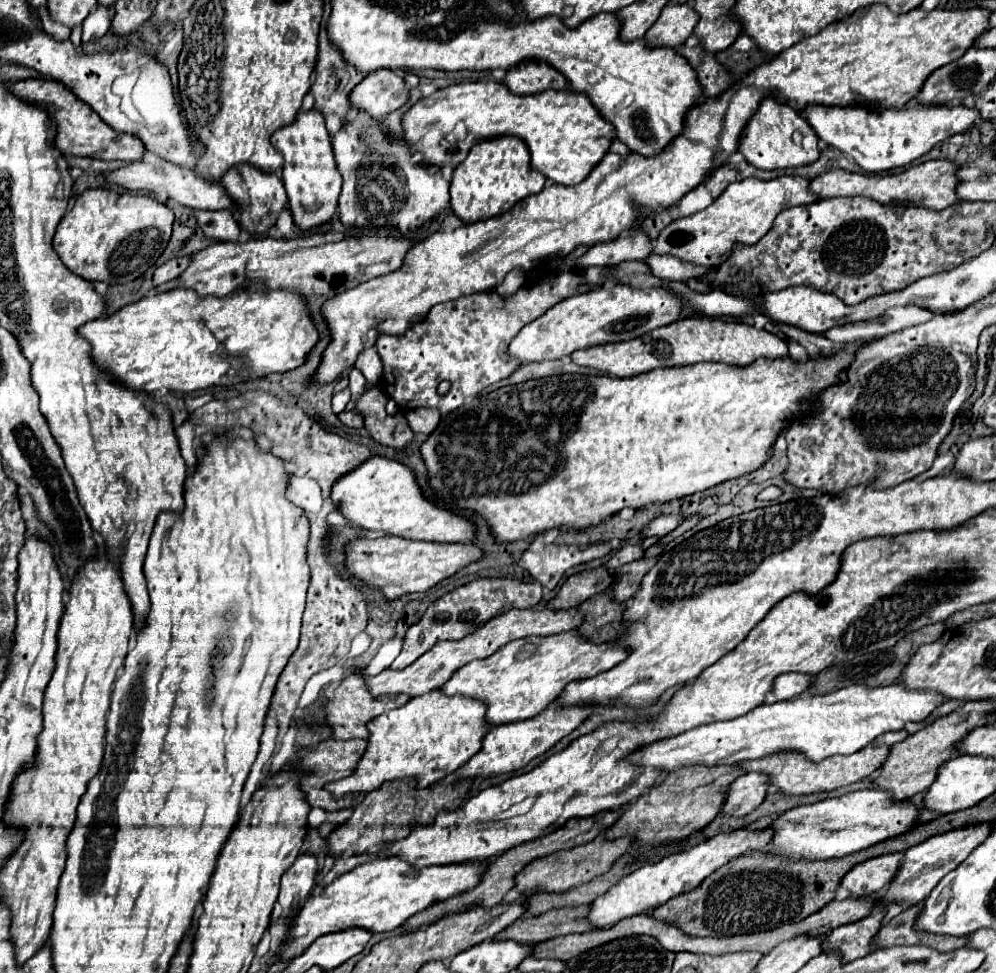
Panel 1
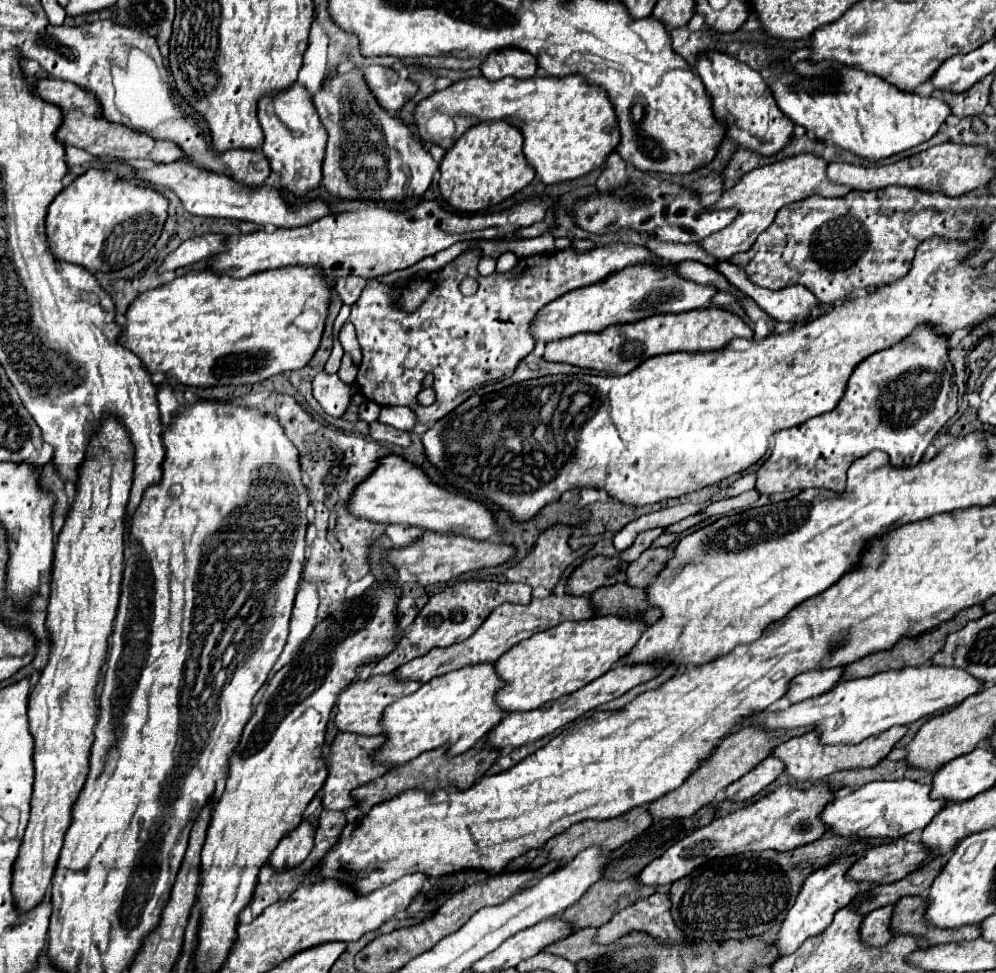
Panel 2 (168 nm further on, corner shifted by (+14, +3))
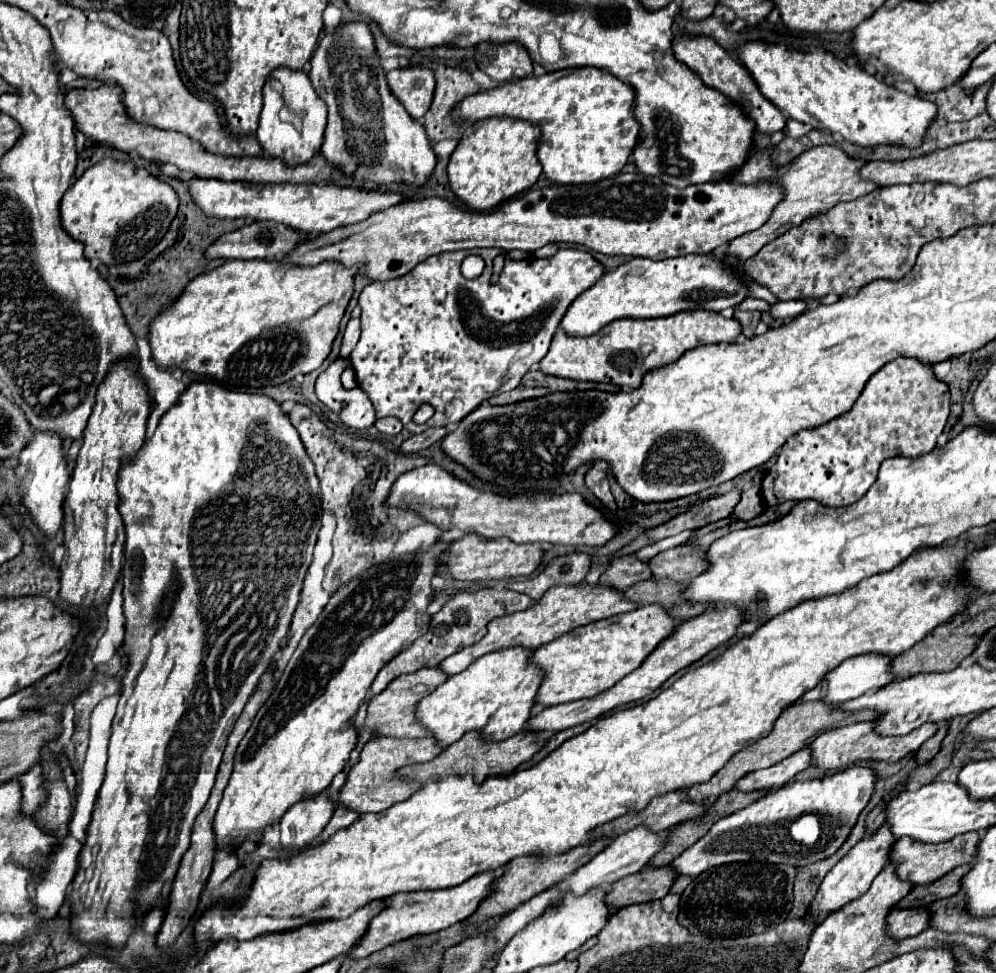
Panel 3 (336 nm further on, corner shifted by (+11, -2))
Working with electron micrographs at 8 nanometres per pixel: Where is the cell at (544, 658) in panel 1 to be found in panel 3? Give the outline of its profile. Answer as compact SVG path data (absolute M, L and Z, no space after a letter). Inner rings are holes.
M646 606L574 628L568 634L536 648L530 662L544 672L544 680L534 702L550 708L600 694L604 688L614 686L620 678L636 670L656 644L676 628L676 624L678 622L668 616L662 606Z

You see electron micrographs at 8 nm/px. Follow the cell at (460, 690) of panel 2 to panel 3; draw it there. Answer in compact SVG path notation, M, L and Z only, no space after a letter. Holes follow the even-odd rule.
M506 648L478 658L464 672L450 676L416 704L418 724L432 732L440 748L454 744L472 730L490 742L500 742L518 734L530 718L534 696L542 682L540 668L528 664L530 654L532 652L524 648Z

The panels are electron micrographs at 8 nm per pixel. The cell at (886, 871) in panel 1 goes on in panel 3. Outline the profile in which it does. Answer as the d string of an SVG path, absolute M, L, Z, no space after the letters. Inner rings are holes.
M968 832L968 834L956 836L954 840L944 842L944 844L922 844L922 842L912 842L912 838L898 838L892 844L888 860L896 866L896 874L900 880L910 882L910 884L928 884L928 882L934 882L936 878L944 876L954 866L970 864L972 850L976 848L978 840L980 840L978 832Z

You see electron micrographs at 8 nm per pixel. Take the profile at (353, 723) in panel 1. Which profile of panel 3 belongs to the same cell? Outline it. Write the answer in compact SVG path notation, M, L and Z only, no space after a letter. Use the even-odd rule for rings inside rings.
M420 668L416 672L402 674L402 676L394 678L386 686L386 690L382 690L380 694L376 694L368 700L368 714L364 720L364 728L370 730L372 734L388 736L388 738L422 738L422 736L428 736L428 730L424 730L422 726L416 726L414 706L420 698L434 692L446 678L448 676L436 668Z

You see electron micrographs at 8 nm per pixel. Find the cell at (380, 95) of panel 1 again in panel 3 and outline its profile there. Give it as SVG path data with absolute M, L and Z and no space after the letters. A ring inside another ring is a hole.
M398 68L386 74L390 92L404 104L412 118L422 118L432 102L434 74L422 68Z

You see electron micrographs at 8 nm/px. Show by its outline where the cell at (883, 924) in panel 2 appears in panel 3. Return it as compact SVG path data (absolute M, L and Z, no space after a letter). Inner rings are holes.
M894 908L886 918L886 934L896 940L916 936L928 928L928 912L924 908Z

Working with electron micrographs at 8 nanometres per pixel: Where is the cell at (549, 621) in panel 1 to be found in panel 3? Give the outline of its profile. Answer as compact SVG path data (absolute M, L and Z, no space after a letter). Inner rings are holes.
M592 584L554 586L542 596L542 600L534 602L528 610L494 618L488 624L488 634L480 642L448 656L444 662L438 664L438 668L444 674L454 676L454 674L466 670L468 664L472 664L476 658L480 658L484 654L490 654L490 652L496 652L496 650L502 650L502 648L512 648L512 646L536 650L538 646L548 644L550 640L556 640L558 636L566 634L566 632L570 632L578 626L584 626L584 624L590 624L590 622L596 622L596 620L604 620L604 618L610 618L610 616L616 616L616 614L624 614L624 612L630 612L634 608L636 608L636 604L624 600L622 594L614 588L604 588L604 586L596 586L596 584L594 586Z

